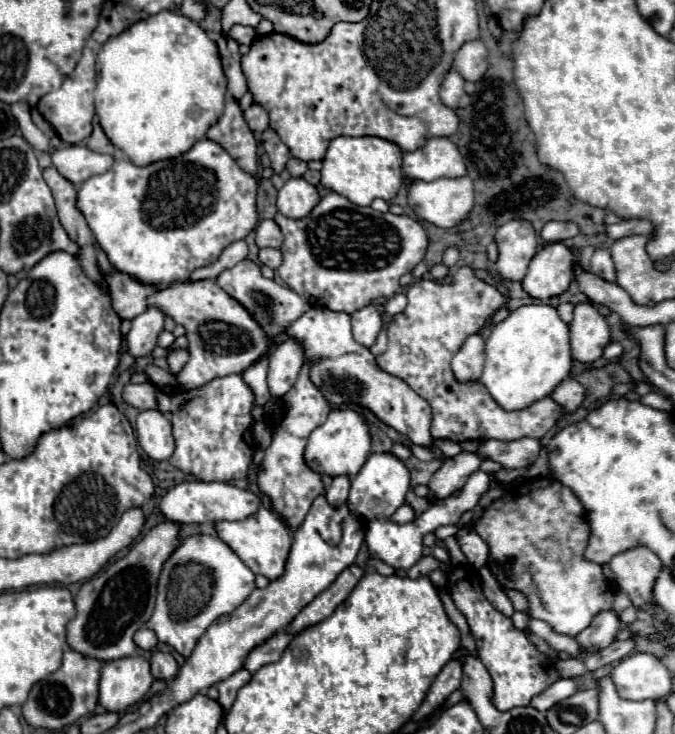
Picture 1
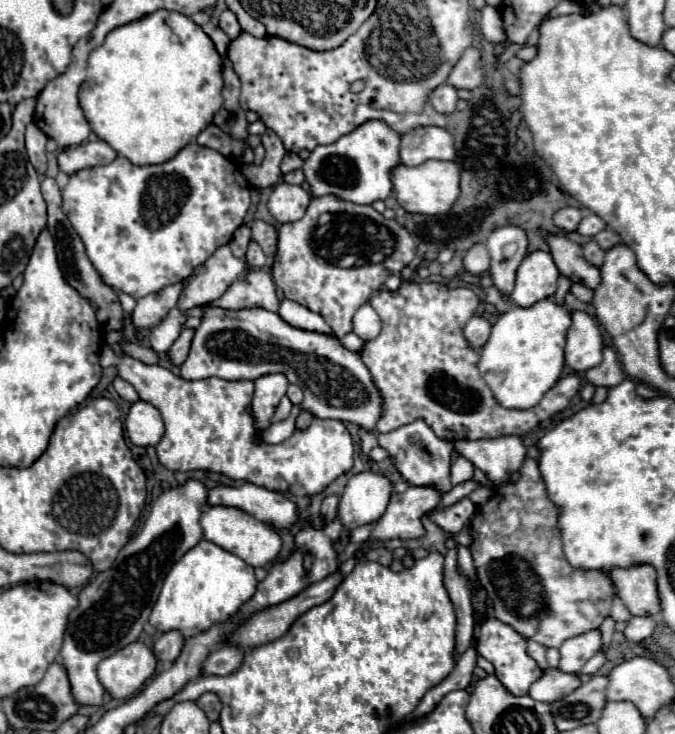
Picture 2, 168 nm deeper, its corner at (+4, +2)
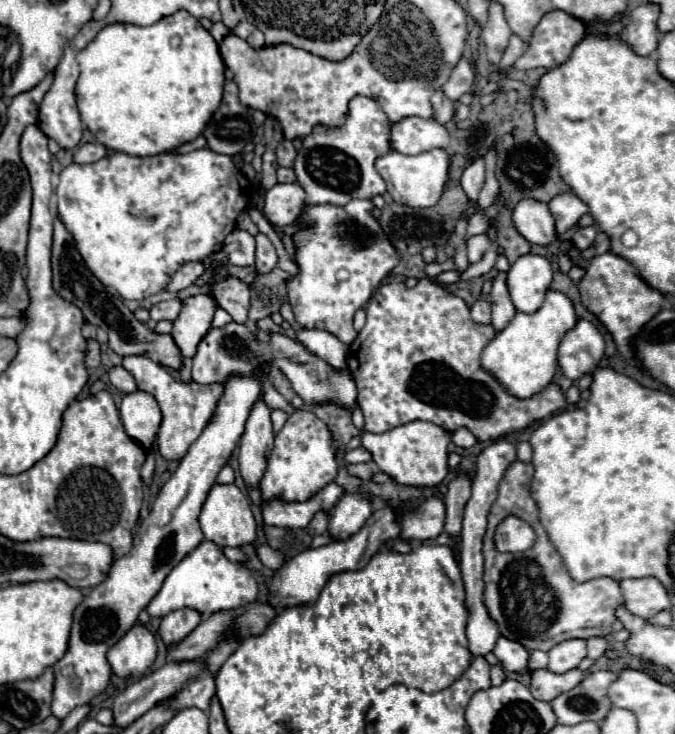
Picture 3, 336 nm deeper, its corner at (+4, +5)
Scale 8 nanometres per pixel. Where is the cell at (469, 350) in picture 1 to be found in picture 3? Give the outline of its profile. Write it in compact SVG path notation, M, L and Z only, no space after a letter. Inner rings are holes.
M477 301L471 307L471 319L479 325L491 325L491 305L487 301Z

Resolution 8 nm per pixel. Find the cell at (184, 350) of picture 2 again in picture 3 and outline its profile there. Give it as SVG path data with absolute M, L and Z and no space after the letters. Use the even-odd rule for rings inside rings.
M207 293L187 297L187 305L183 305L183 311L175 319L171 333L183 357L195 355L195 345L203 339L203 333L211 329L215 307L215 299Z

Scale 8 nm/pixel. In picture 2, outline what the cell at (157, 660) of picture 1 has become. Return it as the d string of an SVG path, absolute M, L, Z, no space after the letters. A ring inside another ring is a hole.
M171 630L171 632L165 632L157 638L155 646L153 646L153 652L159 660L163 662L173 662L179 654L181 654L181 648L185 644L185 638L179 630Z

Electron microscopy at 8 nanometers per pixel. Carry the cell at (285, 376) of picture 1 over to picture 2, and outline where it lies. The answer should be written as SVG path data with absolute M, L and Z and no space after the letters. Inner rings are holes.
M267 374L255 380L255 394L251 402L251 416L255 422L255 430L263 430L271 426L271 416L285 396L287 378L283 374Z

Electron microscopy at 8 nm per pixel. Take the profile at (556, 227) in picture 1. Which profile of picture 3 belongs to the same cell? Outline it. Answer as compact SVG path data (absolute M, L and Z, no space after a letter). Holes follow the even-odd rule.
M563 193L549 201L549 211L555 217L557 233L563 235L565 231L577 227L581 215L585 215L589 209L575 193Z

